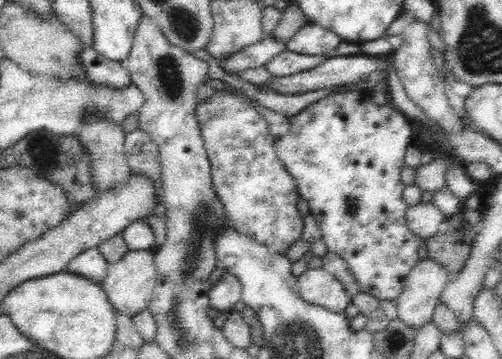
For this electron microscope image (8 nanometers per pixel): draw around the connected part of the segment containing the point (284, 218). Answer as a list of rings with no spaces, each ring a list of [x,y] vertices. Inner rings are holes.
[[[220,90],[215,91],[208,101],[199,102],[197,105],[197,120],[211,164],[213,190],[221,198],[233,229],[269,247],[273,252],[286,253],[291,244],[301,241],[303,215],[297,209],[300,195],[295,179],[289,175],[273,148],[275,138],[269,132],[267,122],[247,99],[245,95],[237,97],[229,93],[229,90]]]

